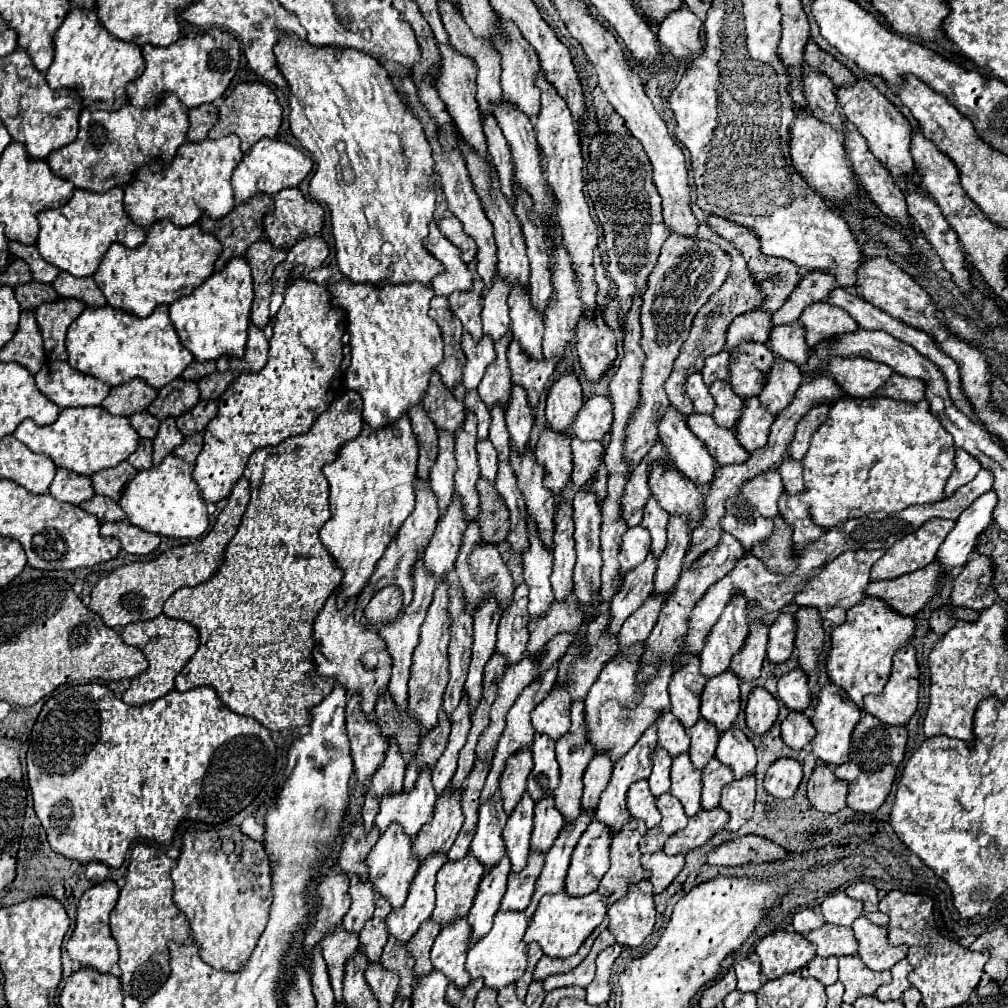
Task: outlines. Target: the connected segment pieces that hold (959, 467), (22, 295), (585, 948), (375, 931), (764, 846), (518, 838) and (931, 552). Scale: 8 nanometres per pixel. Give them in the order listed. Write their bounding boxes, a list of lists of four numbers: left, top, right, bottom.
[[945,449,981,497],[15,281,57,309],[533,917,609,981],[359,897,391,963],[707,835,785,865],[503,793,533,873],[871,518,955,579]]

